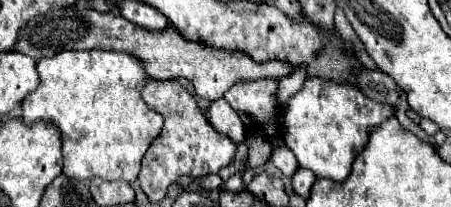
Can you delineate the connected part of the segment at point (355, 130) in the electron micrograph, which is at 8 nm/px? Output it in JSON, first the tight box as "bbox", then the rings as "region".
{"bbox":[280,76,394,182],"region":[[[310,76],[306,78],[304,88],[290,96],[284,114],[280,114],[282,138],[302,168],[312,170],[318,178],[342,182],[350,174],[354,158],[364,148],[368,130],[392,114],[394,110],[390,106],[370,98],[366,98],[364,104],[364,94],[352,84],[338,84],[334,80]]]}

